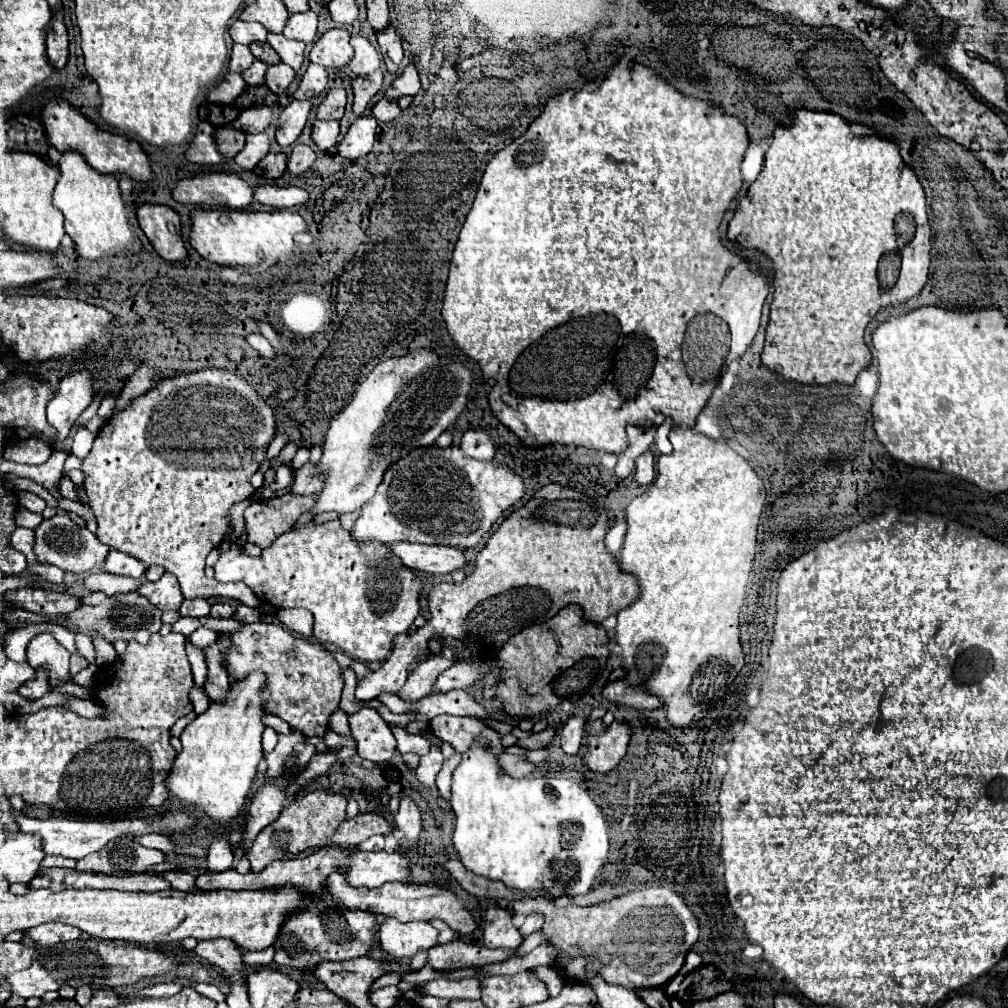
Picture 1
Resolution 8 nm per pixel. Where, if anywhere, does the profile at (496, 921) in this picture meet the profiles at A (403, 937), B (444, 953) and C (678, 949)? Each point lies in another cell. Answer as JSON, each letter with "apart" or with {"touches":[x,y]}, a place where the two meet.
{"A":"apart","B":{"touches":[499,948]},"C":{"touches":[503,906]}}

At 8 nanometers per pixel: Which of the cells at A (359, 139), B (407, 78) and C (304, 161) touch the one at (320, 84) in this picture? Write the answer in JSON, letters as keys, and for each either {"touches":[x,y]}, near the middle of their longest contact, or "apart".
{"A":"apart","B":"apart","C":"apart"}

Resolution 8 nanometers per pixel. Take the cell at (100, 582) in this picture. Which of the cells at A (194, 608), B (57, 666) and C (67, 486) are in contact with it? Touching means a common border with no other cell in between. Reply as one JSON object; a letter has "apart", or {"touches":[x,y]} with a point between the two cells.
{"A":"apart","B":"apart","C":"apart"}

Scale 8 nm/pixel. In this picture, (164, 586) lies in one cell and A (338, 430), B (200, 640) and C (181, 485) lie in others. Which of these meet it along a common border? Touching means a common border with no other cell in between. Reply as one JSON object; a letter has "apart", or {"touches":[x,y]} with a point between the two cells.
{"A":"apart","B":"apart","C":{"touches":[178,583]}}

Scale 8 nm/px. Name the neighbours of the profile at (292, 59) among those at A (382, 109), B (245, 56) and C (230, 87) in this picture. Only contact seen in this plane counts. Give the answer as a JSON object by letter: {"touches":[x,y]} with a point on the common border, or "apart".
{"A":"apart","B":"apart","C":"apart"}

